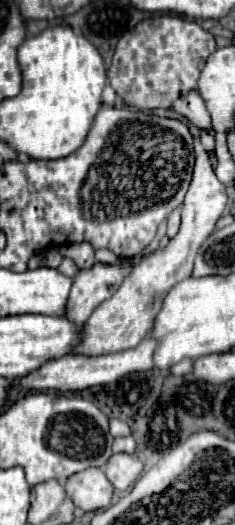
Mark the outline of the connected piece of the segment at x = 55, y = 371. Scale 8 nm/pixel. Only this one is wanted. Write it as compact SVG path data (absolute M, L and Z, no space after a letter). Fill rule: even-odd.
M145 338L139 346L121 350L121 352L111 352L111 354L101 354L101 356L83 356L83 354L73 354L73 356L63 356L61 360L53 360L53 364L45 364L41 372L33 372L33 376L25 376L25 380L19 380L19 386L23 388L35 388L35 390L85 390L91 386L99 384L111 384L121 376L127 376L129 372L147 372L155 368L153 354L157 350L157 340L155 338Z

